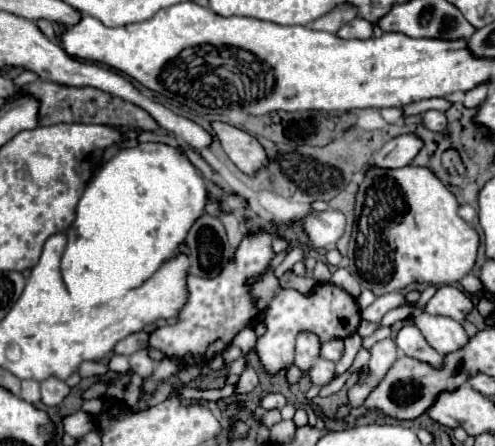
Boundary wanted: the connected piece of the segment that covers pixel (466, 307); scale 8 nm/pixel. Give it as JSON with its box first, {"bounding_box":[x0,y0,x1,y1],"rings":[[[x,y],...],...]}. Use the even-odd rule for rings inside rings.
{"bounding_box":[425,285,473,321],"rings":[[[441,285],[433,299],[425,305],[425,311],[431,315],[445,315],[455,321],[463,321],[473,311],[473,301],[459,287]]]}

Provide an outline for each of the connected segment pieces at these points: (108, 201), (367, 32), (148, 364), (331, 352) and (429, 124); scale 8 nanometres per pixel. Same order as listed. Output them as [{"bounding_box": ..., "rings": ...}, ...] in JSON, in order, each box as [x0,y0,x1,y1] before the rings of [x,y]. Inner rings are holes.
[{"bounding_box":[61,141,247,301],"rings":[[[149,141],[121,149],[91,179],[77,203],[77,217],[69,227],[69,247],[61,259],[61,275],[69,293],[97,301],[111,291],[129,291],[141,287],[163,263],[177,255],[179,245],[185,241],[191,225],[199,217],[207,215],[205,205],[211,199],[219,203],[223,213],[239,211],[241,221],[247,219],[247,199],[239,193],[215,193],[205,177],[189,161],[189,157],[177,147]]]},{"bounding_box":[337,17,373,39],"rings":[[[355,17],[353,21],[345,23],[337,35],[343,39],[369,39],[373,35],[373,25],[363,17]]]},{"bounding_box":[129,349,153,377],"rings":[[[139,349],[137,353],[133,353],[129,357],[129,365],[131,365],[133,373],[137,373],[139,377],[149,377],[153,371],[153,359],[149,357],[147,349]]]},{"bounding_box":[321,339,345,363],"rings":[[[331,339],[331,341],[325,341],[325,343],[321,345],[321,357],[329,359],[329,361],[333,361],[333,363],[337,363],[337,361],[343,357],[343,351],[345,351],[343,339]]]},{"bounding_box":[423,111,447,131],"rings":[[[425,111],[423,113],[423,125],[431,131],[443,131],[447,127],[447,119],[445,113],[441,111]]]}]

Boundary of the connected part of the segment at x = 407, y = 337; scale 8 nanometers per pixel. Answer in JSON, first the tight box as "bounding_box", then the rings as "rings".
{"bounding_box":[395,323,443,365],"rings":[[[407,323],[405,327],[399,329],[399,333],[395,335],[395,343],[397,343],[399,351],[409,357],[417,357],[419,361],[425,361],[431,365],[441,365],[443,355],[437,353],[433,347],[429,347],[425,337],[413,323]]]}

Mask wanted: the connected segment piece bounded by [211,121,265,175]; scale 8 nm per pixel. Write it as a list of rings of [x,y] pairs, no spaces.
[[[213,121],[211,129],[215,137],[221,141],[221,147],[227,153],[227,157],[243,173],[251,175],[261,165],[265,165],[265,149],[259,145],[259,141],[253,135],[221,121]]]

